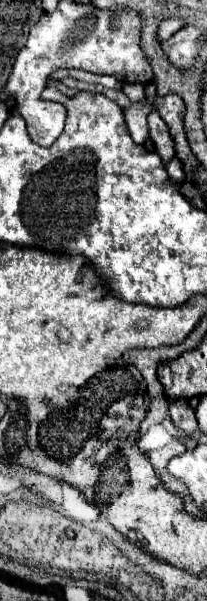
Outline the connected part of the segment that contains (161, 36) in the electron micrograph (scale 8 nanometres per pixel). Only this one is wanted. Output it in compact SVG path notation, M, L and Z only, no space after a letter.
M168 18L162 20L158 26L158 40L168 40L172 34L176 34L184 26L182 18Z

